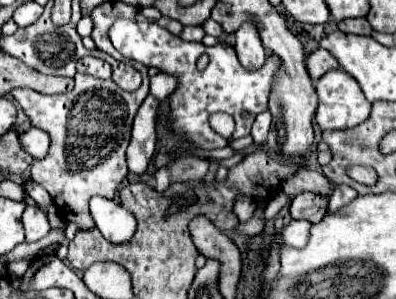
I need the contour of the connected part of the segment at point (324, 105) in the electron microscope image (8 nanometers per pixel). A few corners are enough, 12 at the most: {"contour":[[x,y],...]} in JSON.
{"contour":[[342,69],[316,81],[316,125],[350,129],[370,117],[370,103]]}

